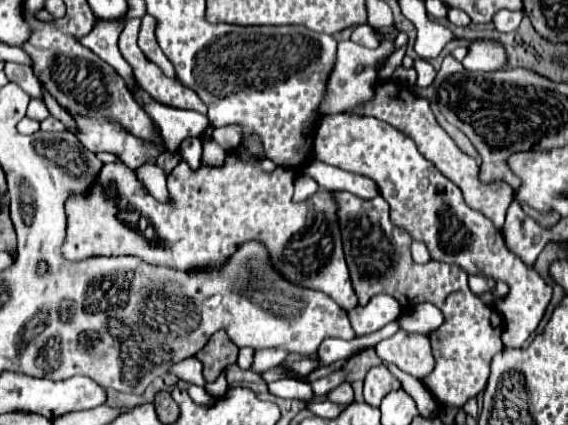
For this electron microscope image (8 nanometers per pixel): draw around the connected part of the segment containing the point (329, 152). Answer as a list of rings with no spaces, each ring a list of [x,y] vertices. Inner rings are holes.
[[[340,112],[322,116],[314,136],[314,158],[372,178],[378,184],[382,198],[390,204],[392,224],[404,228],[412,240],[424,240],[432,260],[456,264],[468,274],[506,282],[510,290],[504,304],[494,304],[496,312],[502,320],[506,320],[502,342],[506,348],[520,348],[528,340],[544,316],[544,310],[552,298],[552,288],[532,268],[524,266],[520,258],[508,252],[502,232],[496,230],[484,214],[466,206],[460,188],[450,182],[430,160],[426,160],[410,138],[378,118]],[[420,178],[430,180],[428,190],[418,190]]]

